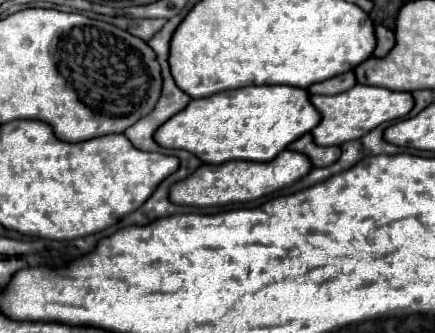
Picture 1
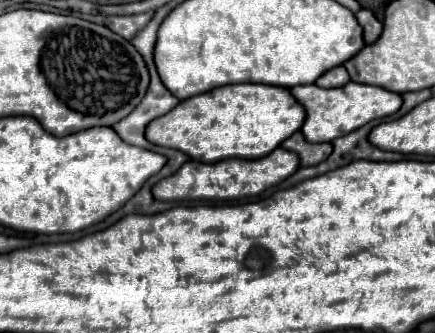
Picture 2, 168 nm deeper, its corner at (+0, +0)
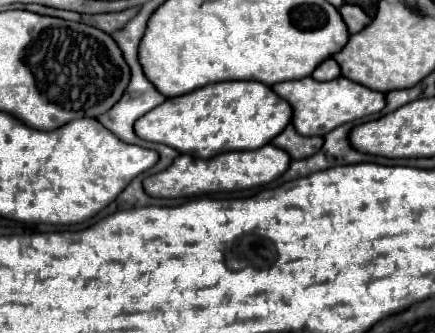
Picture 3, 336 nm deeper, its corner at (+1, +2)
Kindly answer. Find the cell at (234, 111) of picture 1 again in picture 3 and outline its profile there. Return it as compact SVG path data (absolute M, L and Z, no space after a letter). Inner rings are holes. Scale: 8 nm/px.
M247 80L247 82L217 82L177 98L167 98L165 104L159 104L157 108L153 108L151 112L147 112L135 122L135 132L143 140L167 144L179 150L181 154L189 154L195 158L213 158L227 150L263 148L277 134L281 134L289 122L291 122L291 106L283 98L275 96L275 92L271 92L271 86L265 86L263 82Z

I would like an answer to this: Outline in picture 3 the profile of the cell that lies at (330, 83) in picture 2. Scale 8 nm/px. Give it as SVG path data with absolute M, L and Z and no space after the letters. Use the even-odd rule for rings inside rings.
M329 58L329 60L325 60L323 64L319 64L311 76L313 76L315 80L325 82L325 80L335 80L339 74L341 74L339 64L335 64L335 60L333 60L333 58Z

